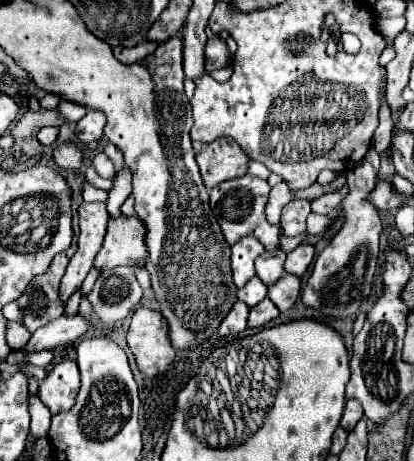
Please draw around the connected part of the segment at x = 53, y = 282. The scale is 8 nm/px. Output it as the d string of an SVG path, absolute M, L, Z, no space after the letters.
M71 244L65 252L59 252L53 258L49 270L45 274L37 276L31 282L29 292L23 298L19 298L19 306L25 314L23 324L27 326L27 330L31 334L37 328L49 324L51 320L63 316L65 302L59 296L59 284L61 284L65 268L67 268L71 256L75 254L75 250L77 250L77 244Z

